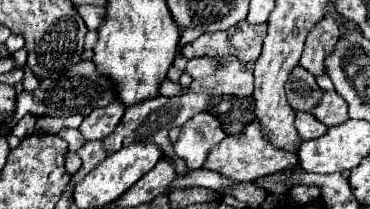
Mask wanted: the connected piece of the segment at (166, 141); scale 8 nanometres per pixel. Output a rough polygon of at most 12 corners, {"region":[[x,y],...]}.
{"region":[[188,60],[182,96],[128,106],[102,140],[106,154],[128,144],[170,152],[168,130],[220,96],[252,96],[252,68],[238,60]]}

